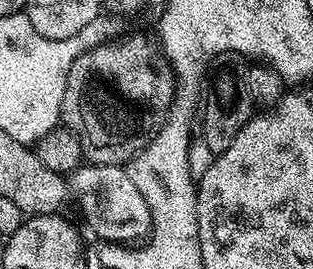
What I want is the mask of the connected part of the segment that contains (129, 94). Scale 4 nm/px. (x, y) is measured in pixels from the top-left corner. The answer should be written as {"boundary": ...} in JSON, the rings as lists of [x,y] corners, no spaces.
{"boundary":[[[127,34],[99,42],[78,56],[70,68],[70,76],[66,76],[66,92],[60,109],[63,125],[76,134],[81,142],[83,157],[98,166],[131,163],[166,125],[172,101],[176,98],[176,73],[172,71],[159,41],[144,34]]]}

